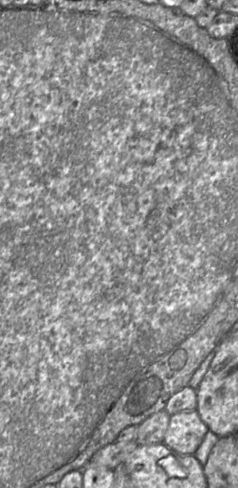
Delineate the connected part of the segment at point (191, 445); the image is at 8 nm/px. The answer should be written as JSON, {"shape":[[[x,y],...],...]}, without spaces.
{"shape":[[[196,410],[170,415],[163,442],[181,455],[194,455],[209,430]]]}

